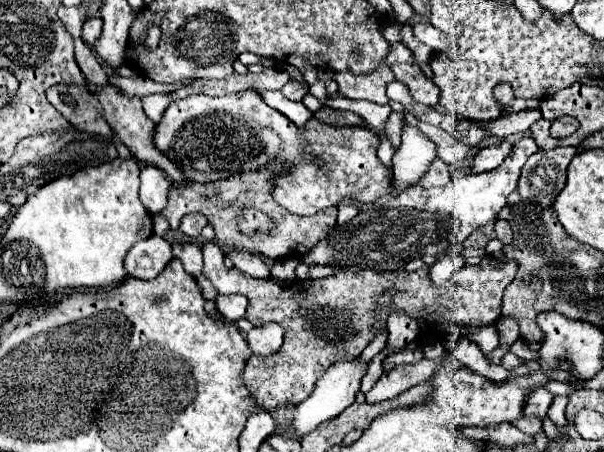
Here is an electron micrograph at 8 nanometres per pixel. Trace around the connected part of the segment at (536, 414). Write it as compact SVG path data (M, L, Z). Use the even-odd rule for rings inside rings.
M545 388L531 390L523 406L523 416L511 424L529 436L539 434L543 430L543 418L547 416L551 402L553 402L553 394L549 394Z

